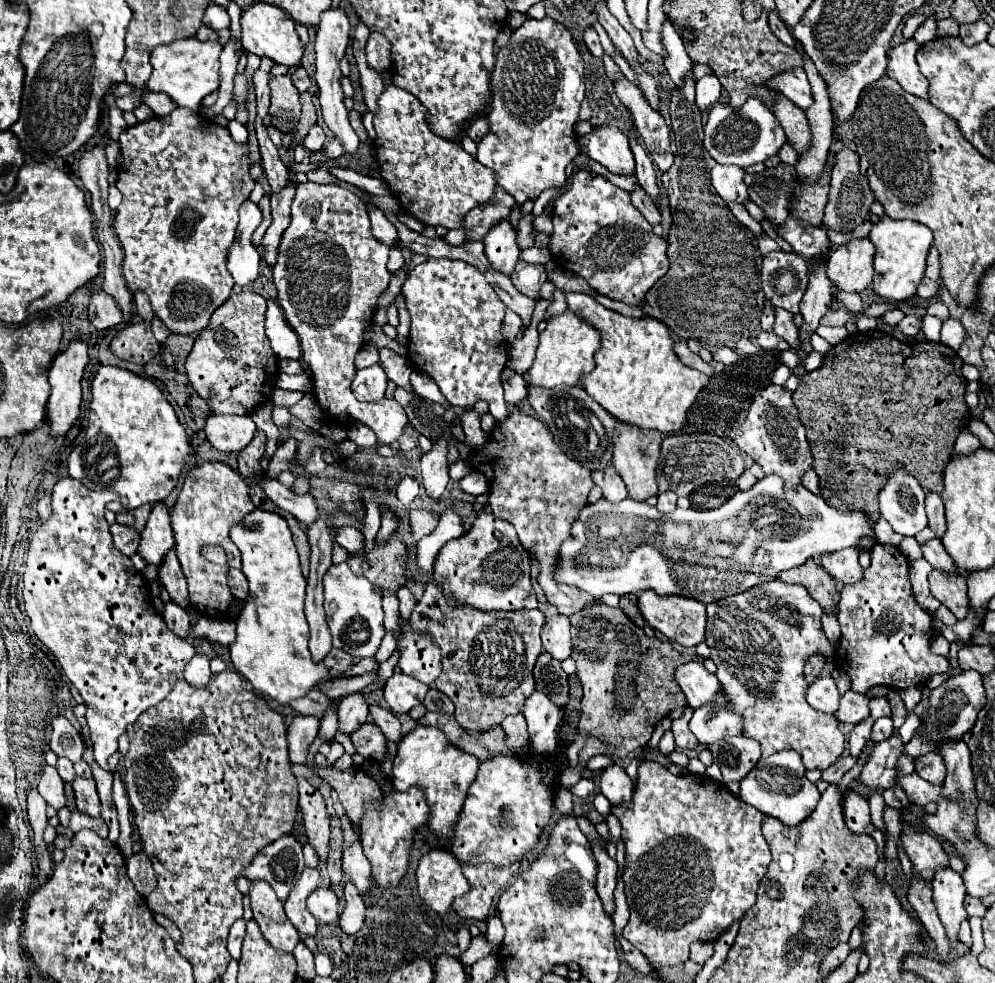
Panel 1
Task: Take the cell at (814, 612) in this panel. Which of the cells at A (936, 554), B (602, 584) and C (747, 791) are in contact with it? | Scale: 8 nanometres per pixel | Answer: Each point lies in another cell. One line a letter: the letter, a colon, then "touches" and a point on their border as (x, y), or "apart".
A: apart
B: touches (743, 591)
C: touches (790, 749)

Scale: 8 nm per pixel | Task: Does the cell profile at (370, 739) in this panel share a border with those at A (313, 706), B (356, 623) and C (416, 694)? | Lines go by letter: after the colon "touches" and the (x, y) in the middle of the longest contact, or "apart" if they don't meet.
A: apart
B: apart
C: apart

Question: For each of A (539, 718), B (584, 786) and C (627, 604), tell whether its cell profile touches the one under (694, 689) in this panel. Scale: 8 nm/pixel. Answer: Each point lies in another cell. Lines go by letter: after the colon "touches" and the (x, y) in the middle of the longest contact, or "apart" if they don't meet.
A: apart
B: apart
C: apart

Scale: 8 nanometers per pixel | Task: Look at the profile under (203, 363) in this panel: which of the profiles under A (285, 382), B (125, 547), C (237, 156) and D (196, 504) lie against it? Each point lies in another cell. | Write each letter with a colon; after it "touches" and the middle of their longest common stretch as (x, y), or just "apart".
A: touches (275, 379)
B: apart
C: touches (214, 311)
D: apart

